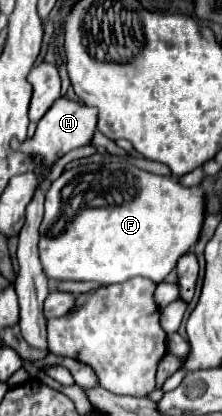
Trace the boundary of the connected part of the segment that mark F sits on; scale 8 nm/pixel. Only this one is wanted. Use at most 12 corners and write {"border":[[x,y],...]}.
{"border":[[125,161],[47,189],[43,273],[161,283],[203,189]]}

